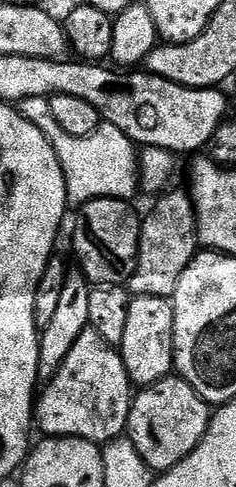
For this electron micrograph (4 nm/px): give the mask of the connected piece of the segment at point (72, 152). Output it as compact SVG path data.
M46 96L25 98L18 101L18 110L53 146L57 158L61 162L61 170L65 174L65 190L67 202L71 206L82 206L97 198L113 198L114 200L134 201L139 186L139 152L137 145L117 126L106 122L100 123L97 130L88 136L74 136L57 123L53 118L51 101Z

